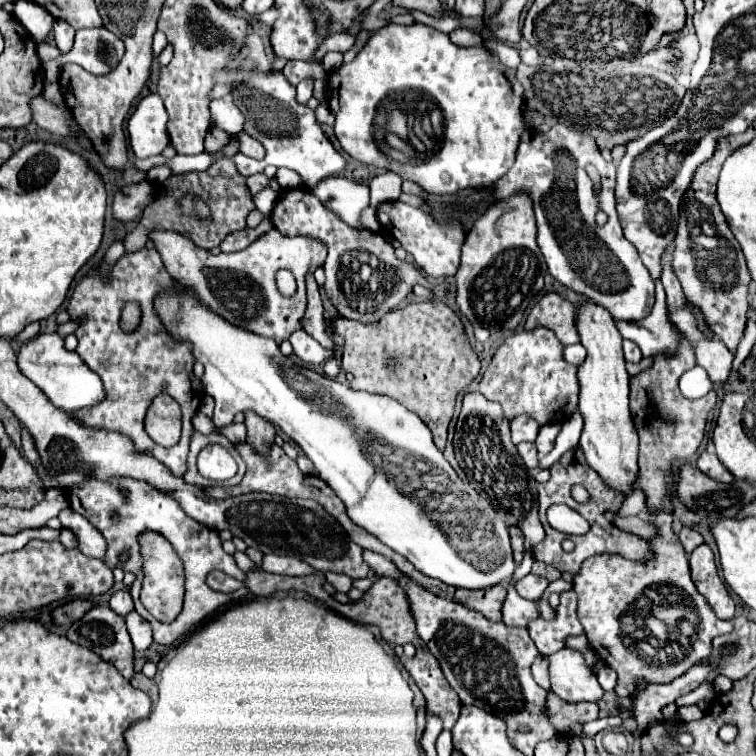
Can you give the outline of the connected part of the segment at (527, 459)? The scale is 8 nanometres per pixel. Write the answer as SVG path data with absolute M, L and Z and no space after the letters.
M518 444L518 452L520 452L524 464L526 464L530 470L536 468L536 464L538 464L538 458L536 458L538 450L536 450L534 444Z

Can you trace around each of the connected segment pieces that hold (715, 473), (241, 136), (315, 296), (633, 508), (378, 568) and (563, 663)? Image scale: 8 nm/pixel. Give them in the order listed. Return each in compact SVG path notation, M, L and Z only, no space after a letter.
M702 452L700 458L698 458L698 468L708 474L710 478L714 478L716 482L732 482L734 476L726 470L726 466L722 466L722 462L718 460L716 454L708 454L708 452Z
M238 132L238 134L230 134L230 142L228 144L238 144L238 150L242 152L242 154L246 154L246 156L250 156L250 158L260 158L260 156L264 156L264 146L258 142L258 140L254 140L254 138L250 138L248 134L244 134L244 132Z
M312 274L306 276L306 288L308 288L308 304L306 304L306 312L304 312L304 318L302 318L302 328L314 340L318 340L324 348L332 348L332 340L326 334L326 322L324 322L324 316L322 316L320 288L318 288Z
M636 490L632 494L630 494L626 500L624 501L624 504L622 505L622 508L617 512L617 515L619 517L626 517L630 515L647 515L646 514L646 496L642 490Z
M364 550L364 560L366 560L366 564L368 564L376 574L380 574L380 576L390 576L390 578L394 578L394 580L396 580L396 578L402 578L402 572L396 568L396 564L394 564L390 558L382 556L382 554Z
M558 650L550 658L552 692L560 694L566 702L600 702L604 690L596 674L586 666L584 656L576 650Z

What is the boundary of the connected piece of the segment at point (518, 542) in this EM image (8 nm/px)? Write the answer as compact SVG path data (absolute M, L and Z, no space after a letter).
M510 526L510 538L512 538L512 548L514 548L514 560L516 564L522 562L524 558L524 534L522 530L518 530L518 526Z

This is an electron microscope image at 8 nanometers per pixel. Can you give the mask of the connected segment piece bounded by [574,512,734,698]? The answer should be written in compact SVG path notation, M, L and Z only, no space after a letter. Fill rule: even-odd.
M654 514L648 518L652 524L656 524L658 528L658 538L652 538L652 550L656 554L656 560L640 564L640 562L632 562L626 560L622 556L592 556L588 558L580 572L574 578L574 592L578 594L578 620L584 626L584 634L592 646L592 650L596 652L596 656L606 662L610 668L614 668L618 672L618 684L614 688L614 692L622 698L628 698L634 692L634 682L636 678L646 678L652 684L664 684L674 680L676 676L684 674L686 670L690 670L700 658L710 656L712 652L712 640L720 634L730 634L734 630L734 624L730 620L720 620L714 616L714 612L710 610L710 606L706 604L704 596L696 590L692 578L690 578L690 568L688 568L688 558L684 554L684 550L680 548L678 538L674 536L670 524L672 524L672 514ZM652 604L656 608L660 608L662 612L652 612ZM650 616L666 622L668 626L678 624L680 620L688 618L694 628L666 628L666 638L660 640L650 628L648 628L648 620Z

